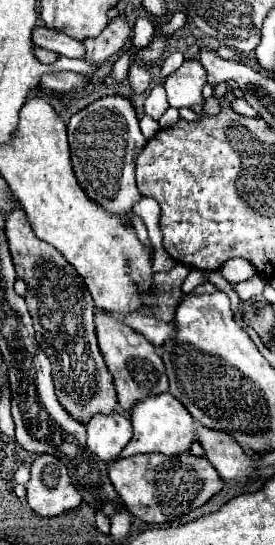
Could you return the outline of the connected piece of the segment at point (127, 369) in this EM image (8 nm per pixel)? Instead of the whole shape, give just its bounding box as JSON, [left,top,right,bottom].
[96,316,168,414]

